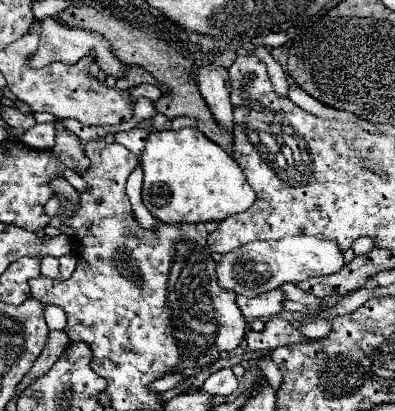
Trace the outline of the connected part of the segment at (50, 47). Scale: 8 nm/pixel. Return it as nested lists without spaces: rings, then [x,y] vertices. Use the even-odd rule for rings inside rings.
[[[44,17],[40,19],[40,43],[38,43],[38,49],[36,53],[28,59],[28,65],[30,67],[46,67],[54,61],[62,61],[66,65],[74,65],[78,63],[82,57],[88,57],[92,55],[94,61],[100,65],[100,69],[106,73],[106,75],[112,75],[116,79],[124,77],[128,73],[128,65],[124,65],[112,51],[112,45],[110,41],[106,41],[100,33],[94,33],[94,31],[86,31],[86,29],[76,29],[76,27],[70,27],[70,25],[64,25],[60,21],[56,21],[54,17]]]

